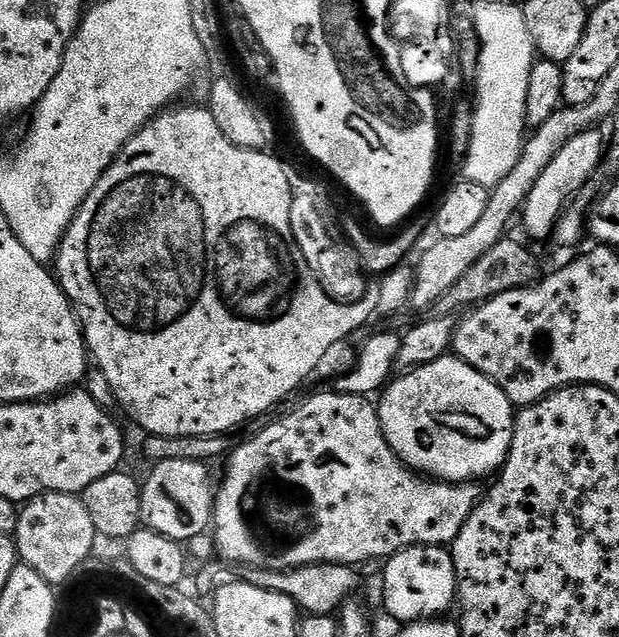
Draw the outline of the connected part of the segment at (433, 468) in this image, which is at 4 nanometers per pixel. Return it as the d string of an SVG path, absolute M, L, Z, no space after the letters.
M446 355L435 360L433 363L425 364L421 368L408 370L399 379L394 378L382 392L378 400L378 413L380 415L380 426L383 427L384 438L388 445L395 451L397 457L401 458L406 465L414 472L422 475L428 475L430 478L438 481L447 481L450 483L477 483L482 479L480 477L492 478L500 470L507 458L509 458L509 448L513 442L513 423L515 420L515 406L509 402L507 395L497 384L487 375L475 371L467 363L463 363L456 355Z

